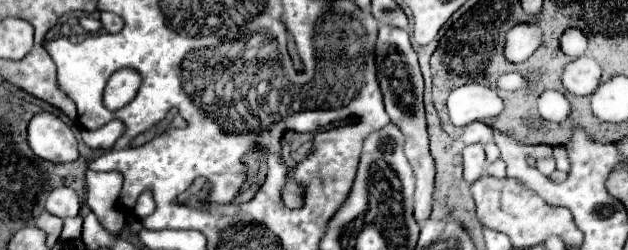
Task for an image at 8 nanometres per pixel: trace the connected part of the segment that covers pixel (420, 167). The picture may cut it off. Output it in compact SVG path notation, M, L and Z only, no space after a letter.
M380 26L378 42L376 42L376 76L380 84L380 92L384 98L386 112L390 120L400 128L406 138L406 158L416 176L416 194L414 194L414 218L418 224L428 220L434 206L434 158L430 156L430 138L426 126L426 112L424 112L424 80L418 66L418 56L410 44L410 36L406 30L398 30L394 26Z

